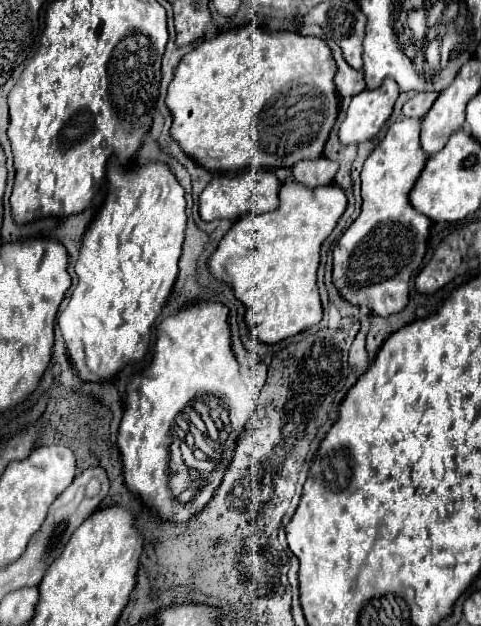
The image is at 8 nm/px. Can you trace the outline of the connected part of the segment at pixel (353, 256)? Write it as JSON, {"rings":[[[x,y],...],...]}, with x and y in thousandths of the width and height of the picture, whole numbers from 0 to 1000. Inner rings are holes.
{"rings":[[[832,188],[819,195],[798,224],[778,236],[778,243],[761,252],[753,268],[753,339],[732,355],[732,361],[711,374],[694,396],[694,438],[690,447],[707,470],[740,486],[761,489],[778,502],[807,508],[819,498],[832,498],[848,486],[848,457],[861,435],[869,435],[881,403],[886,403],[886,383],[894,367],[894,351],[861,335],[852,326],[852,304],[861,300],[865,288],[873,284],[873,275],[886,265],[886,246],[873,233],[873,204],[877,195],[869,188]]]}

